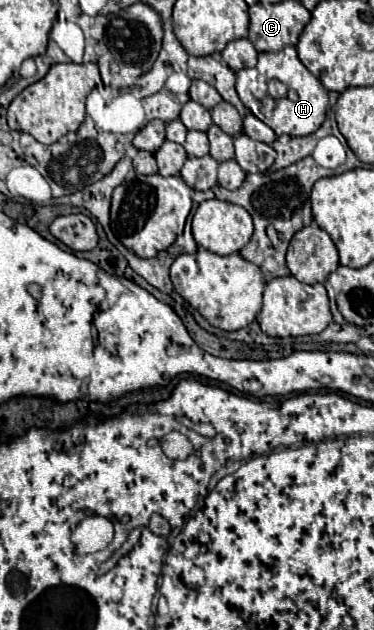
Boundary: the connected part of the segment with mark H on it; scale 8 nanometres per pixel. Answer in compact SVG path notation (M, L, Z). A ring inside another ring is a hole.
M285 46L279 52L261 52L253 68L237 72L237 94L241 102L261 120L267 122L277 136L307 136L313 134L327 114L327 92L321 82L303 66L295 46Z

